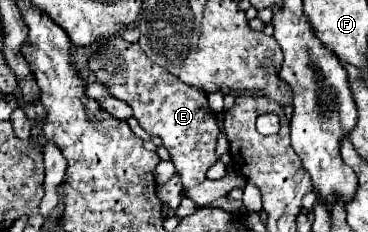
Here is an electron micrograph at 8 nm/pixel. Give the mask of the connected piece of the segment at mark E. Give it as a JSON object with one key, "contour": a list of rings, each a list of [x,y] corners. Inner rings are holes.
{"contour":[[[122,36],[110,38],[100,46],[96,56],[90,58],[90,68],[96,72],[98,82],[110,88],[114,98],[124,100],[134,110],[134,118],[150,136],[162,138],[180,172],[182,186],[192,188],[202,184],[208,168],[218,160],[214,148],[220,134],[216,112],[208,106],[206,94],[172,76],[166,68],[156,66],[138,44],[126,42]]]}

